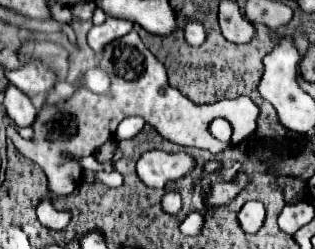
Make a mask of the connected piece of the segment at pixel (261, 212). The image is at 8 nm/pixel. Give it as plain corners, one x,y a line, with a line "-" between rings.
249,201
241,207
239,211
239,227
245,231
245,233
257,233
259,227
264,223
266,215
265,207
259,201

